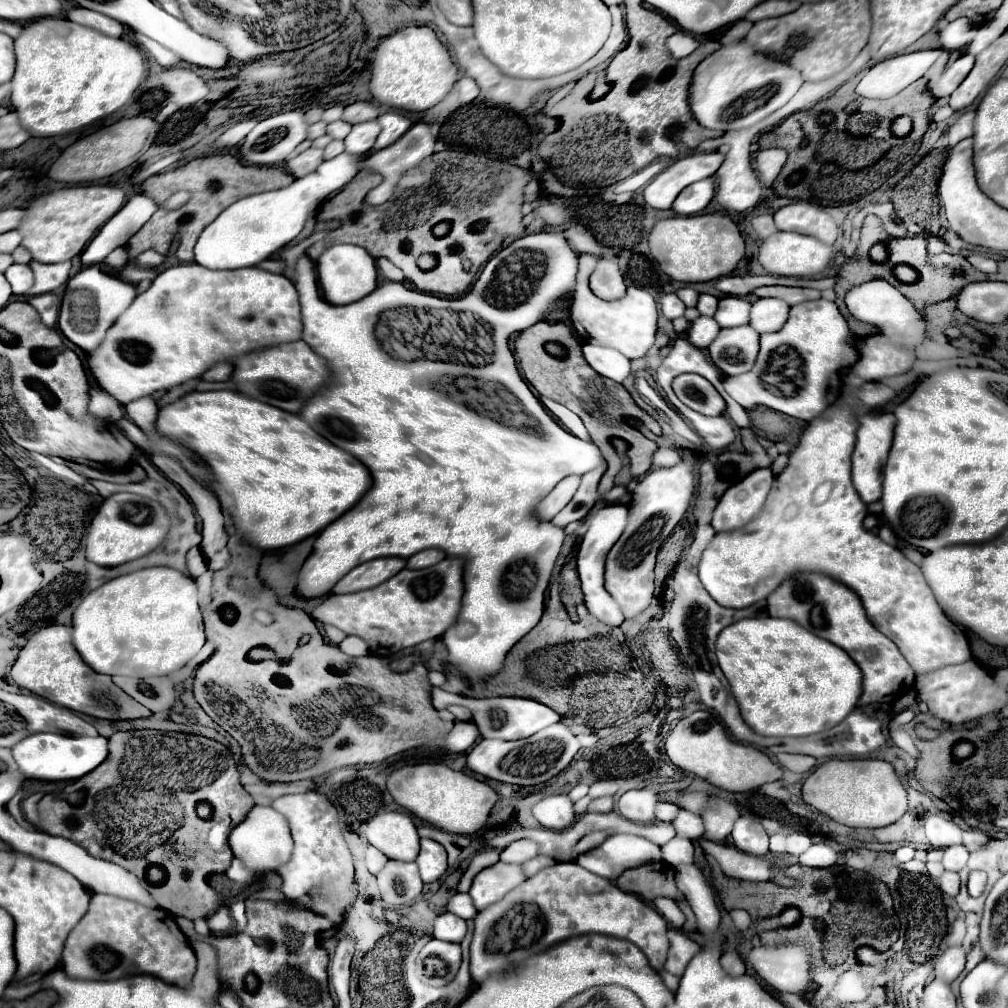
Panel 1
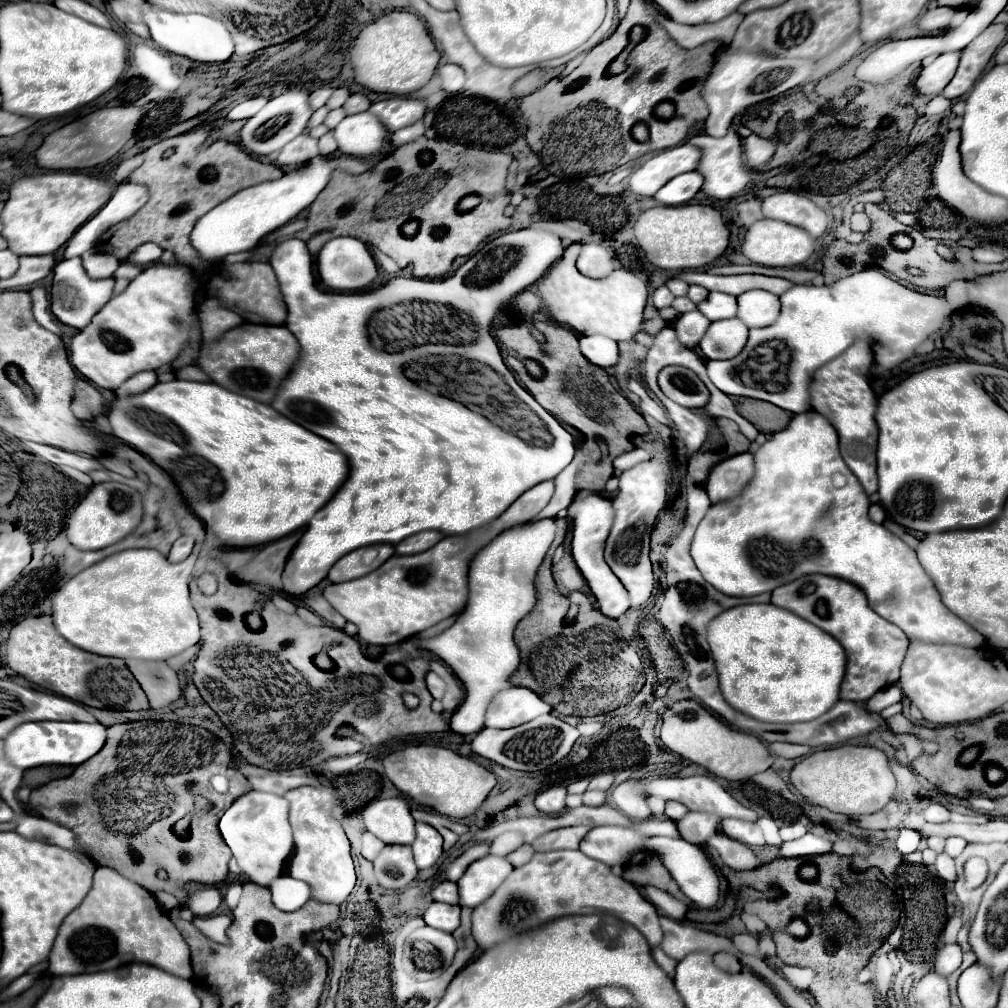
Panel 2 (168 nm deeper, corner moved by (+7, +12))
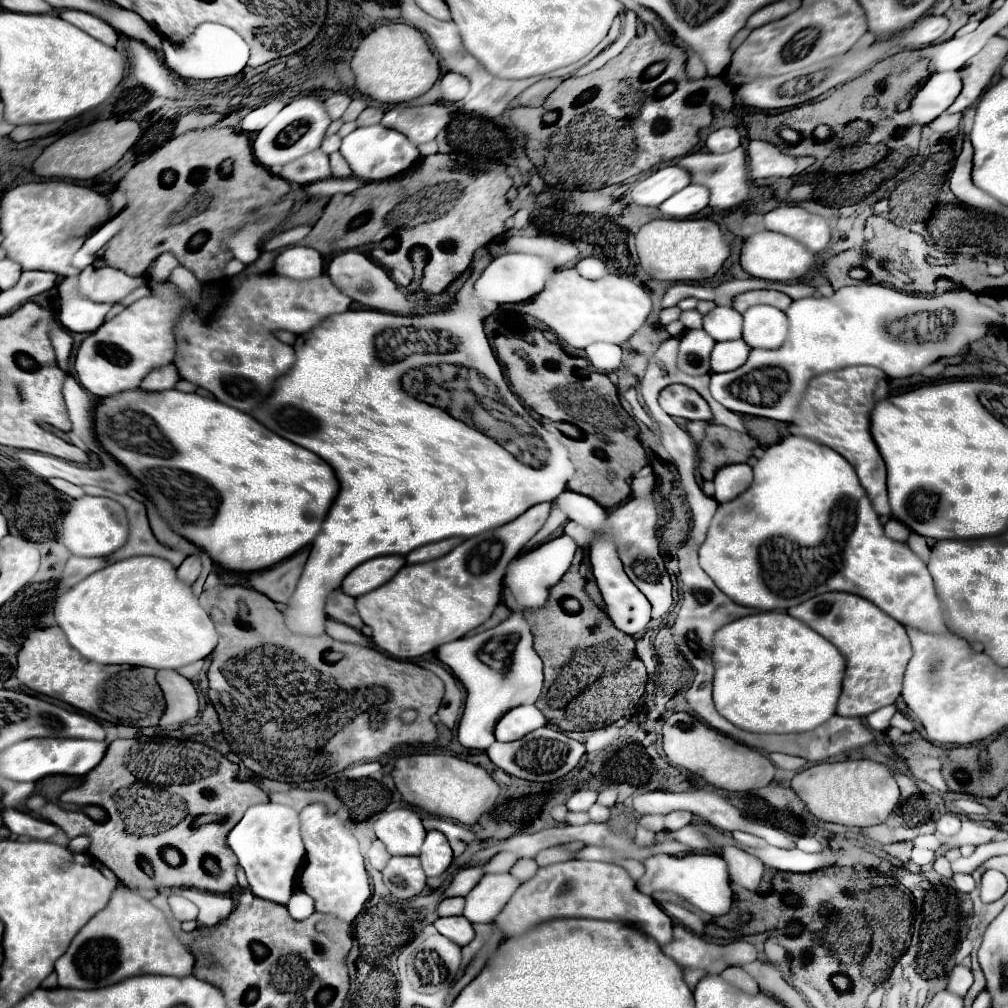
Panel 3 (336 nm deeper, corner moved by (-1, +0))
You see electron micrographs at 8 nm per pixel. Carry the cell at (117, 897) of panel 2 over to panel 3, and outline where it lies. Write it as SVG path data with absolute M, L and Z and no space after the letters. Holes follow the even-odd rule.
M118 885L112 891L112 897L108 905L98 911L72 939L68 951L56 961L56 973L58 973L58 985L70 987L70 989L98 989L114 985L116 981L134 977L134 975L172 975L172 977L188 977L194 969L194 955L178 941L176 933L166 921L166 915L156 909L148 899L134 893L132 889Z

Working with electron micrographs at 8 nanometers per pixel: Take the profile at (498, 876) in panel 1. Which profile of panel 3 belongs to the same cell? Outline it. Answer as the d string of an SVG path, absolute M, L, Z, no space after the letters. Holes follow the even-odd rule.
M510 873L484 875L466 895L464 917L470 923L492 923L496 913L500 913L500 909L504 909L504 905L510 901L518 885L520 881L516 881L516 877Z

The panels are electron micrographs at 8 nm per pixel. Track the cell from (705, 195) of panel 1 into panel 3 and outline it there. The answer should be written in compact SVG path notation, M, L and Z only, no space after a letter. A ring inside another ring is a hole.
M692 183L684 187L680 193L672 195L668 201L664 201L664 205L660 205L660 211L664 213L664 217L686 219L702 211L706 205L708 205L708 189Z

